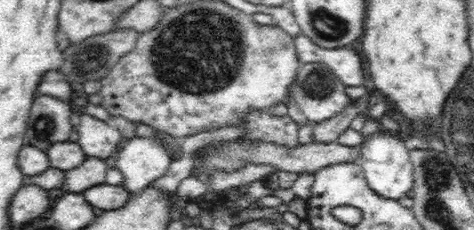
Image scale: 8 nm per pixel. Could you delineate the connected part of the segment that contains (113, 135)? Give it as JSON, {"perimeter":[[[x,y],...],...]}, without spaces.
{"perimeter":[[[89,114],[80,115],[80,123],[74,128],[79,135],[77,142],[86,157],[97,157],[103,160],[114,156],[124,141],[121,133],[111,122],[104,122]]]}

